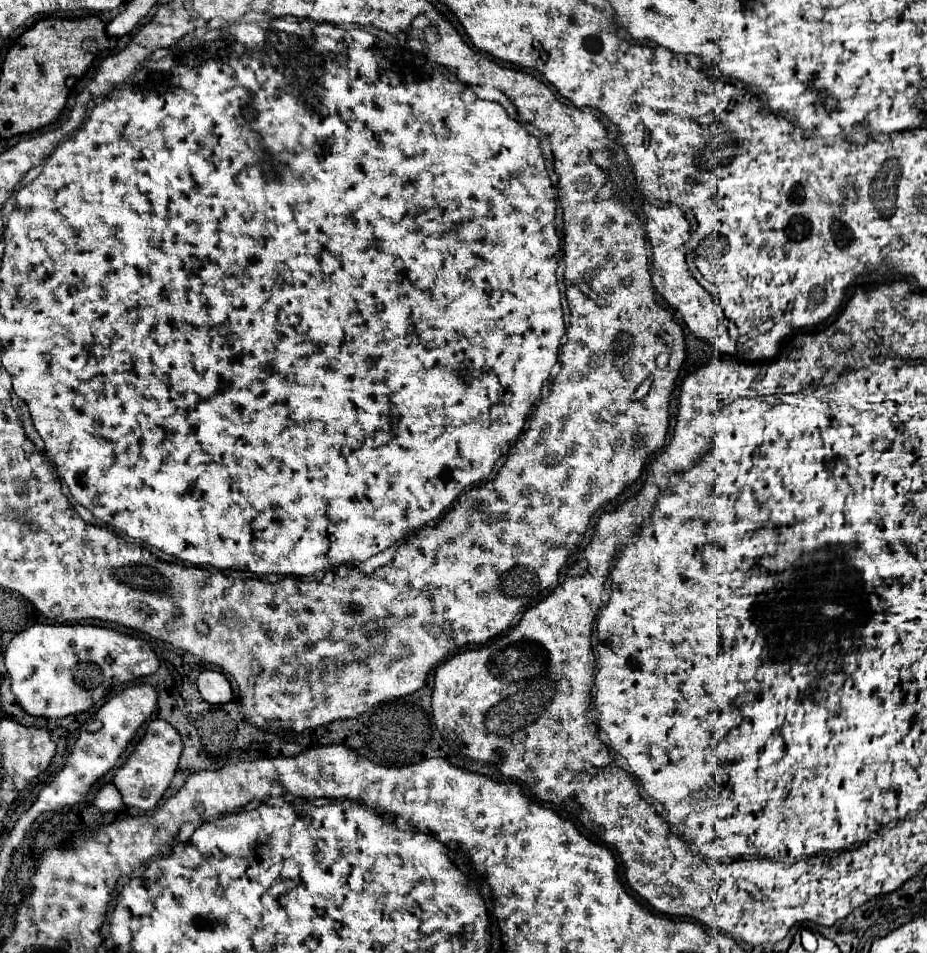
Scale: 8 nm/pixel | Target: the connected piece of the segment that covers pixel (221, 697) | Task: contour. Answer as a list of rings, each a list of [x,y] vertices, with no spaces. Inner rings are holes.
[[[203,670],[197,676],[197,688],[203,700],[207,700],[209,704],[225,704],[233,696],[229,680],[217,670]]]

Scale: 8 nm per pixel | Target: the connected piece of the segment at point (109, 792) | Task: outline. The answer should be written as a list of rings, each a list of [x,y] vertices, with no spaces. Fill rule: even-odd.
[[[105,784],[99,788],[99,792],[95,794],[93,804],[101,810],[101,812],[115,812],[123,806],[123,798],[119,794],[119,790],[113,784]]]

